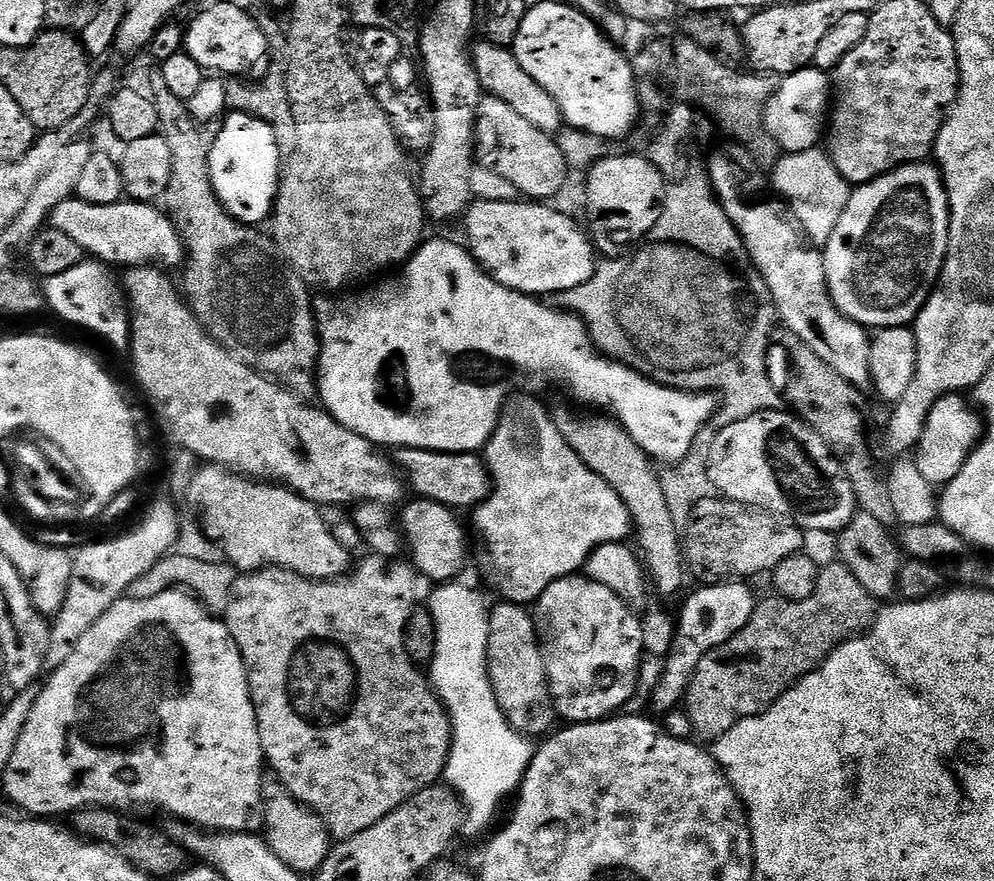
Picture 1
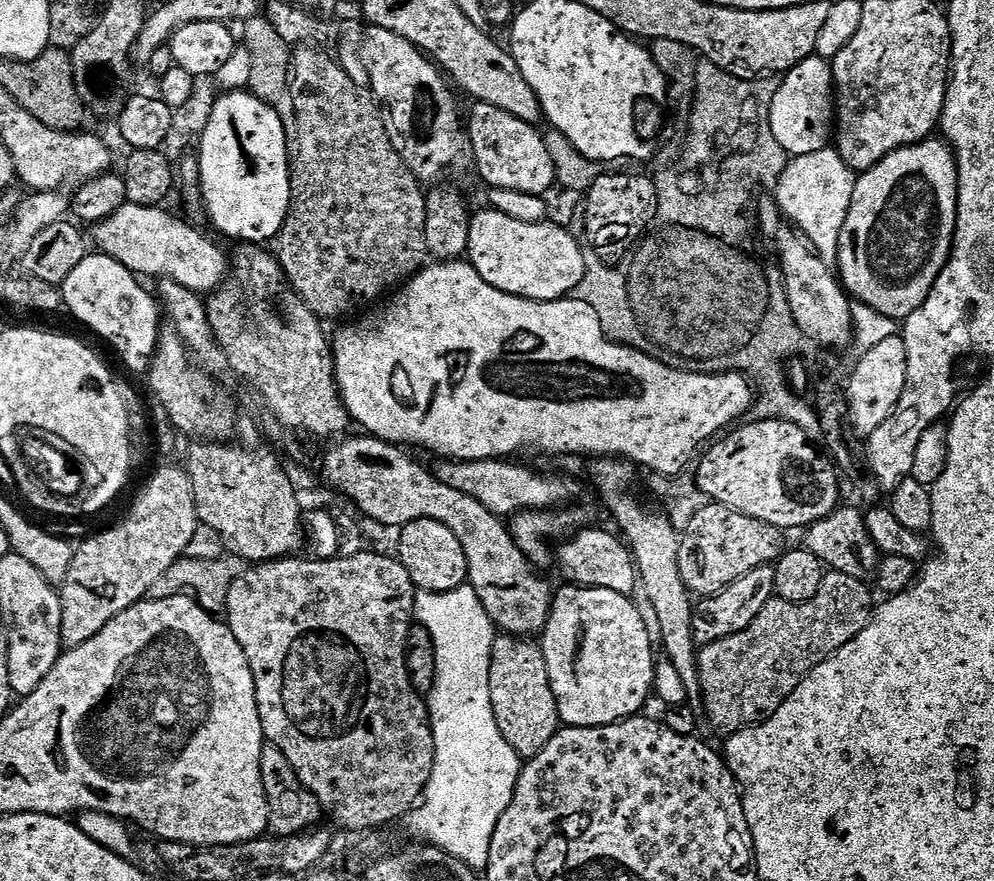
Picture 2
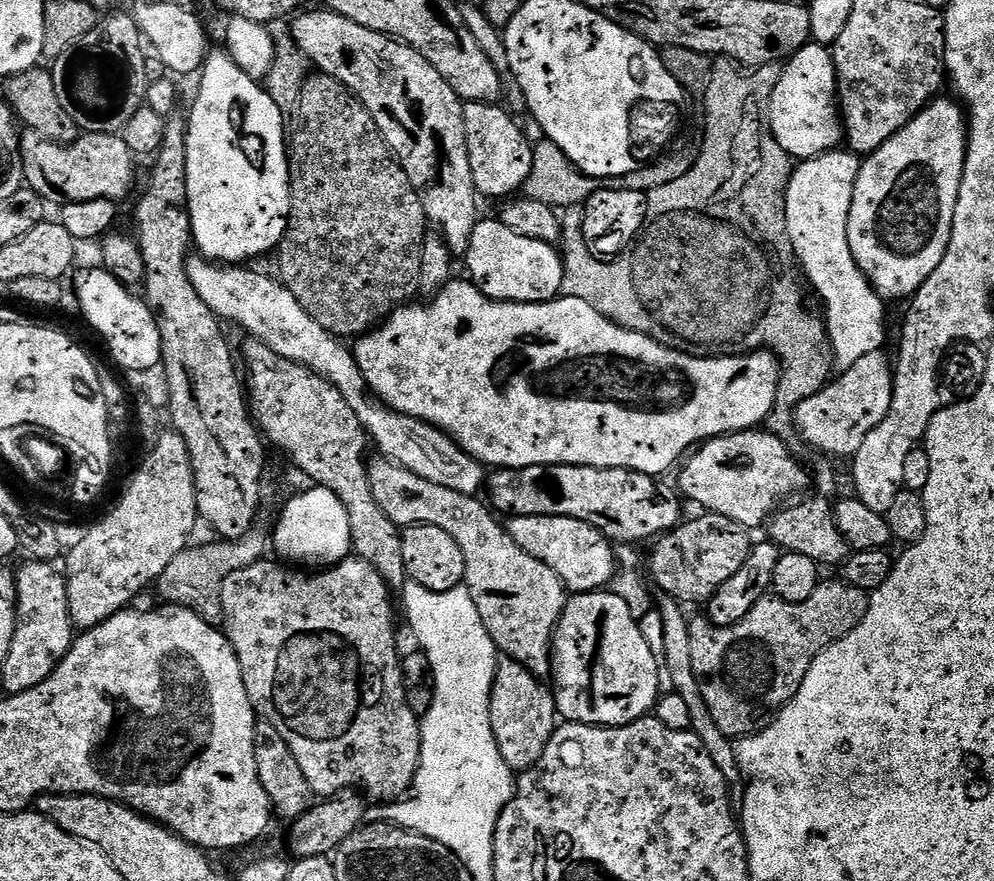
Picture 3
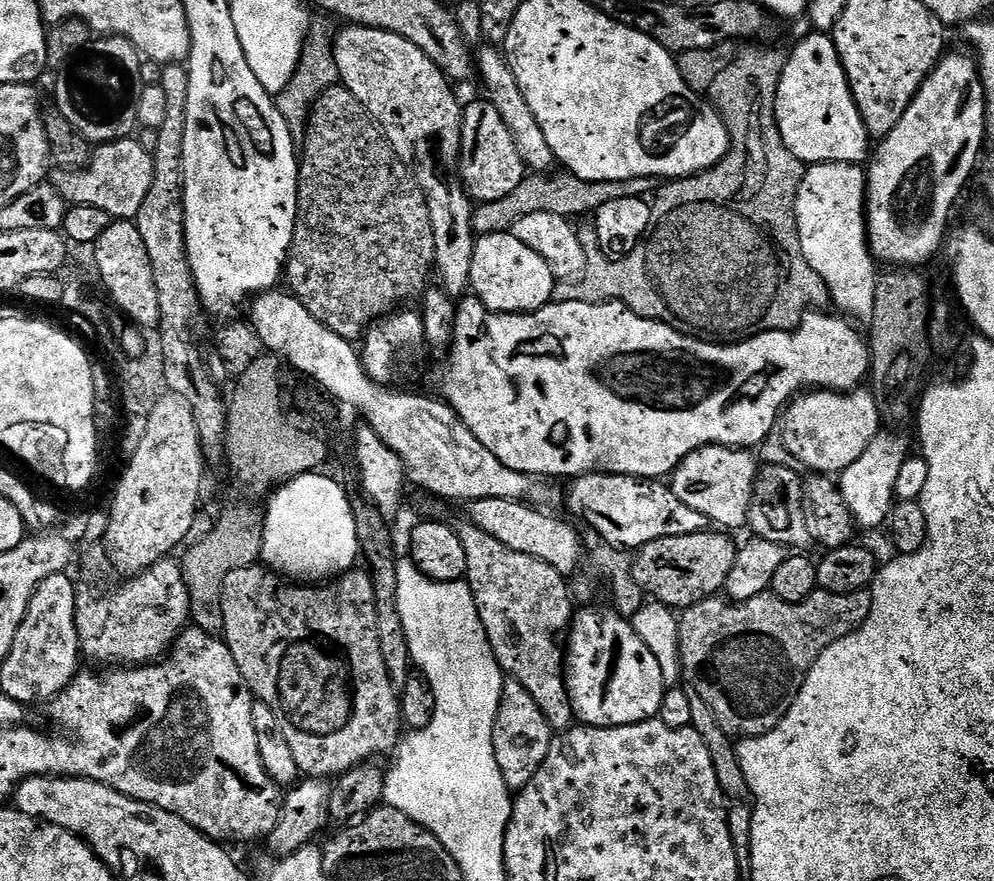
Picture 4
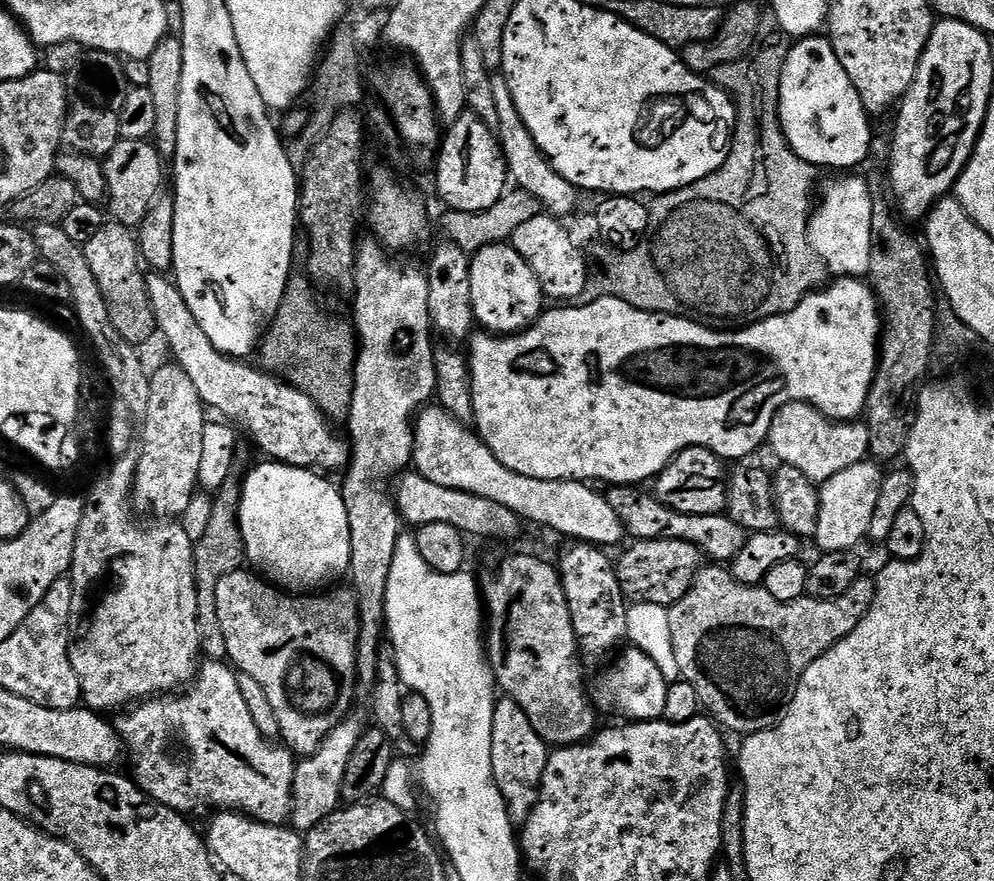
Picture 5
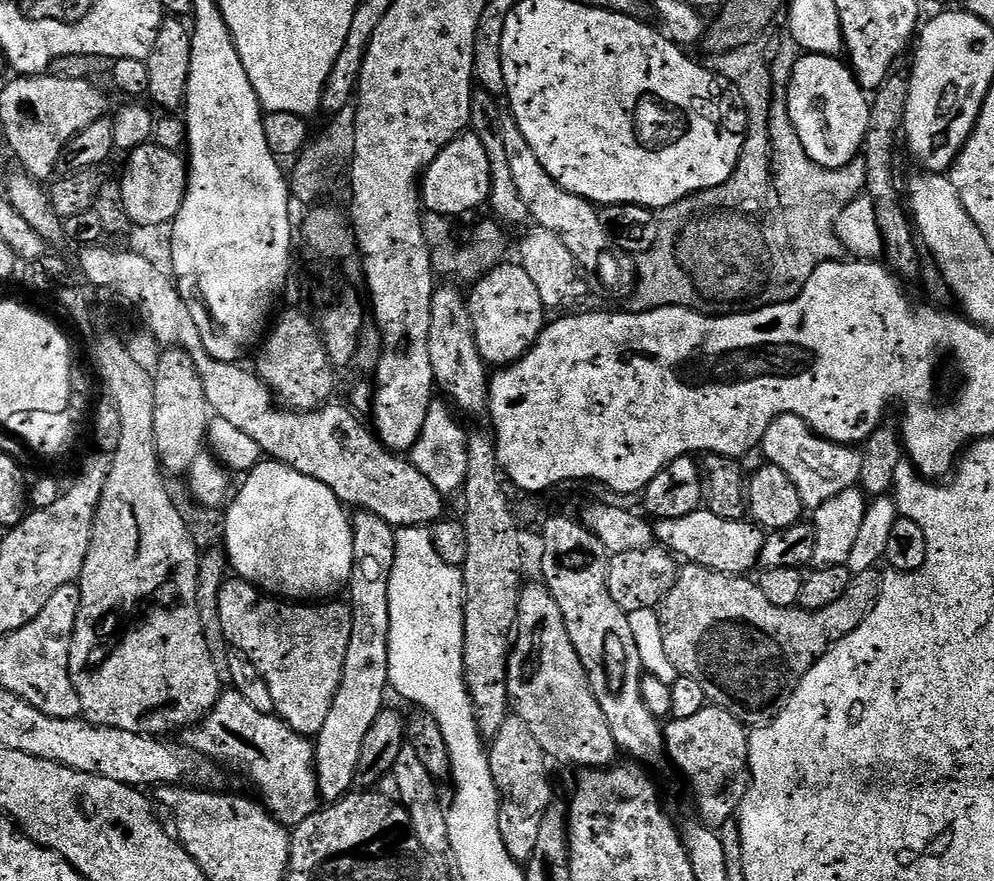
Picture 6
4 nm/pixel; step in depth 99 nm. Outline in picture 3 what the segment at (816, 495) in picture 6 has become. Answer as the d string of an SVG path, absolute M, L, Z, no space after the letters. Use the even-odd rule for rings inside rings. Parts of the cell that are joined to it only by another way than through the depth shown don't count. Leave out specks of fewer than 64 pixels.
M883 351L866 354L866 358L854 362L854 366L839 373L821 392L806 398L806 402L798 405L796 431L799 439L805 440L808 448L816 448L833 458L839 458L839 456L851 458L858 450L862 450L862 442L866 442L866 434L870 434L870 430L874 430L874 426L878 426L878 422L882 422L890 410L894 368L891 363L888 365L888 360L884 355Z

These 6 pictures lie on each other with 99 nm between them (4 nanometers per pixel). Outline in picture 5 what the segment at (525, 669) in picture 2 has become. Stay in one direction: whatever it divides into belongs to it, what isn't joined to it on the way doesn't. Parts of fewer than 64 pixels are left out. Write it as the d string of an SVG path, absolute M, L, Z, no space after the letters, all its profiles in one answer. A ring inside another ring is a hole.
M497 699L492 727L492 769L513 825L524 825L534 810L536 799L540 797L540 783L549 755L549 745L542 738L538 738L538 730L530 726L526 710L522 710L522 706L518 706L518 702L513 700Z

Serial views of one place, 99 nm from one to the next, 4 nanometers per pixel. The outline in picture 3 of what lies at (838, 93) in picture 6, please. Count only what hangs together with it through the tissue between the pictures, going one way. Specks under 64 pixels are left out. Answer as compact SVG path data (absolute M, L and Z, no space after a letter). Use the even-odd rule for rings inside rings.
M809 42L783 65L780 81L768 107L774 138L789 156L803 162L842 144L842 113L838 103L836 64L825 45Z

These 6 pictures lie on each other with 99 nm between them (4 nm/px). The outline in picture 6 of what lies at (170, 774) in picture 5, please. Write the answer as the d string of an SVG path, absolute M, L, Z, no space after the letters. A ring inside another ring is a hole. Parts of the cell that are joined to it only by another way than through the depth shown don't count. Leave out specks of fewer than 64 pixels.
M235 690L221 691L215 706L187 736L187 747L199 756L215 760L217 765L229 764L230 767L245 772L256 783L261 796L259 799L268 815L283 828L297 828L321 807L313 741L295 732L279 716L254 710L254 706L250 706L250 702L246 702L246 698L242 698L242 694Z

